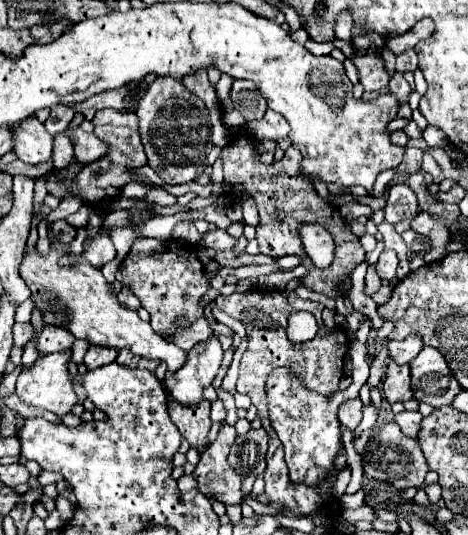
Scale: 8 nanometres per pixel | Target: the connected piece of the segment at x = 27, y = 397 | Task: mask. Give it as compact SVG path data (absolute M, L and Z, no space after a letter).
M56 352L56 354L48 354L42 360L38 360L30 370L20 372L18 376L18 384L16 384L16 394L24 404L36 406L36 408L46 408L50 412L54 412L56 416L64 416L70 414L72 408L78 404L78 396L72 390L72 380L68 376L68 358L70 352Z

